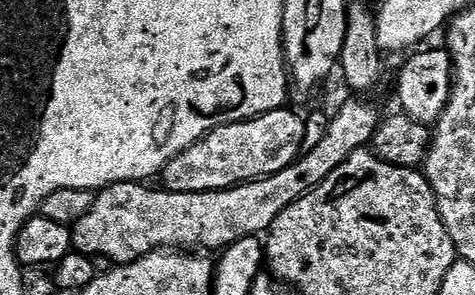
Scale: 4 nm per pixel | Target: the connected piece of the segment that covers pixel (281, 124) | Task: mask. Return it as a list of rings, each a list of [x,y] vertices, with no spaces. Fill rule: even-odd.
[[[285,107],[259,113],[249,121],[229,121],[219,125],[166,163],[162,174],[163,188],[170,193],[205,193],[219,189],[233,189],[235,185],[245,185],[248,181],[259,181],[262,177],[274,175],[291,165],[300,156],[304,123],[303,116],[299,117],[291,107]]]

